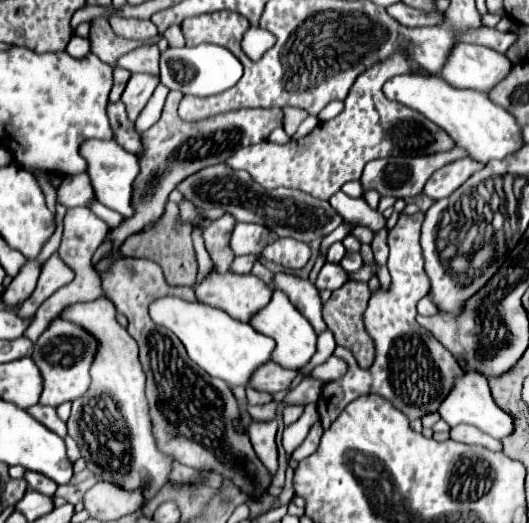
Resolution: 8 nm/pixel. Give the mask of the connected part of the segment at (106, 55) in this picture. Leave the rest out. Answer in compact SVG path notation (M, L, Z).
M95 19L91 23L89 41L91 41L91 53L95 53L101 61L105 61L109 65L113 65L115 59L119 59L119 57L133 51L133 49L138 48L143 43L143 41L117 37L111 31L107 19Z

